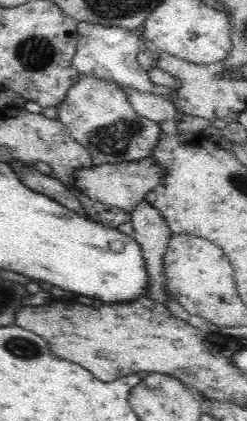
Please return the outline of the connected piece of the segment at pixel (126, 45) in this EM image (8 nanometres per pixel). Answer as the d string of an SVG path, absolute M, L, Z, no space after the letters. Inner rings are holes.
M79 22L77 24L77 47L73 57L73 67L85 76L107 78L121 85L133 87L139 91L157 93L167 97L173 102L174 89L153 84L147 74L147 69L142 67L137 60L141 52L142 37L139 32L132 32L126 28L103 26L102 24L89 24Z

